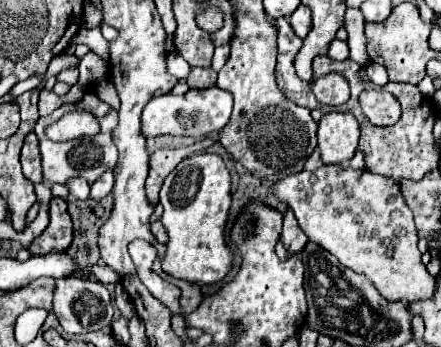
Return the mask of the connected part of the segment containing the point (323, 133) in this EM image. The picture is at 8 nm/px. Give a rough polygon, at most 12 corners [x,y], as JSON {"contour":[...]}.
{"contour":[[325,113],[317,139],[323,163],[345,163],[357,151],[351,113]]}

